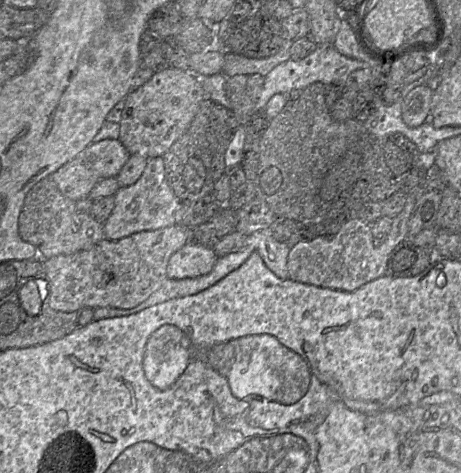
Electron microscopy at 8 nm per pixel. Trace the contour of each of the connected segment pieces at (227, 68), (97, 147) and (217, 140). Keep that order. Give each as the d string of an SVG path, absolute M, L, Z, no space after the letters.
M286 40L281 49L266 58L248 58L236 53L225 53L222 72L226 77L240 74L260 74L265 77L275 66L290 59L291 40Z
M104 139L91 143L75 159L104 179L116 177L130 155L119 139Z
M205 98L186 132L162 156L166 180L185 204L212 194L215 183L226 173L226 150L239 127L232 109Z

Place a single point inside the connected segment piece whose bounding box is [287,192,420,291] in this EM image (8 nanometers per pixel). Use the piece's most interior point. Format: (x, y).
(349, 260)

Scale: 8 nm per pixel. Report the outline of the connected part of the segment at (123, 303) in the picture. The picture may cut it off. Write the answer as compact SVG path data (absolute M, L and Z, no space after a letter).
M181 224L134 233L119 240L103 240L90 249L58 255L43 261L49 284L49 306L73 312L89 307L133 308L145 301L167 278L170 257L191 240L191 230Z

